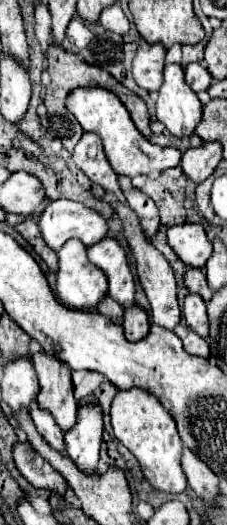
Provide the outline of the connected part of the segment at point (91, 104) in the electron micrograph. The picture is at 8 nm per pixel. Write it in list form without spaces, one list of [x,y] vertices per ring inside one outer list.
[[[98,86],[74,88],[72,94],[66,98],[66,108],[76,116],[76,120],[82,124],[82,128],[86,132],[98,132],[102,136],[106,158],[112,164],[116,174],[126,174],[132,178],[136,174],[148,174],[150,170],[162,172],[162,170],[168,170],[168,168],[174,168],[180,164],[182,152],[176,148],[158,146],[158,160],[154,160],[154,156],[146,156],[146,152],[142,152],[142,144],[146,144],[148,140],[136,130],[126,106],[120,102],[120,98],[106,88],[98,88]]]

